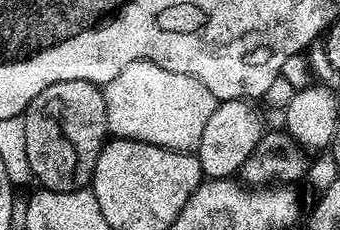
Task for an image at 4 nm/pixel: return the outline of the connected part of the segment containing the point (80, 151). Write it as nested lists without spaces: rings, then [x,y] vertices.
[[[69,79],[45,87],[21,114],[25,152],[32,178],[44,189],[77,191],[90,186],[99,152],[109,137],[105,99],[100,86],[85,79]]]

